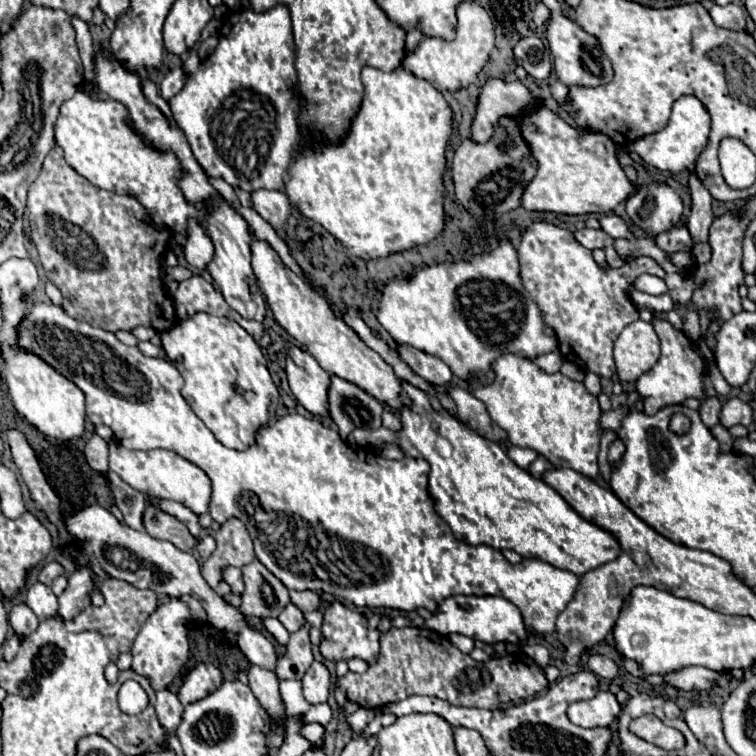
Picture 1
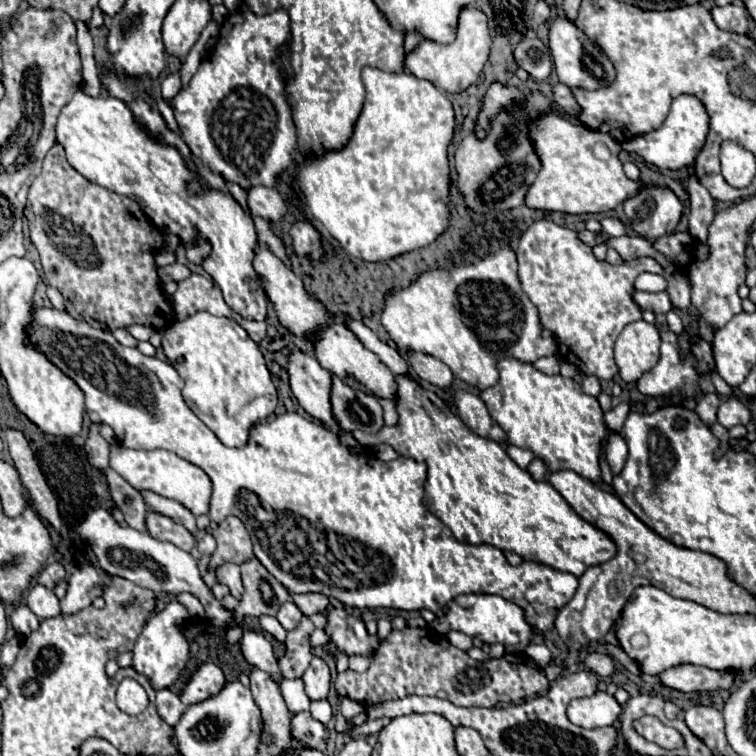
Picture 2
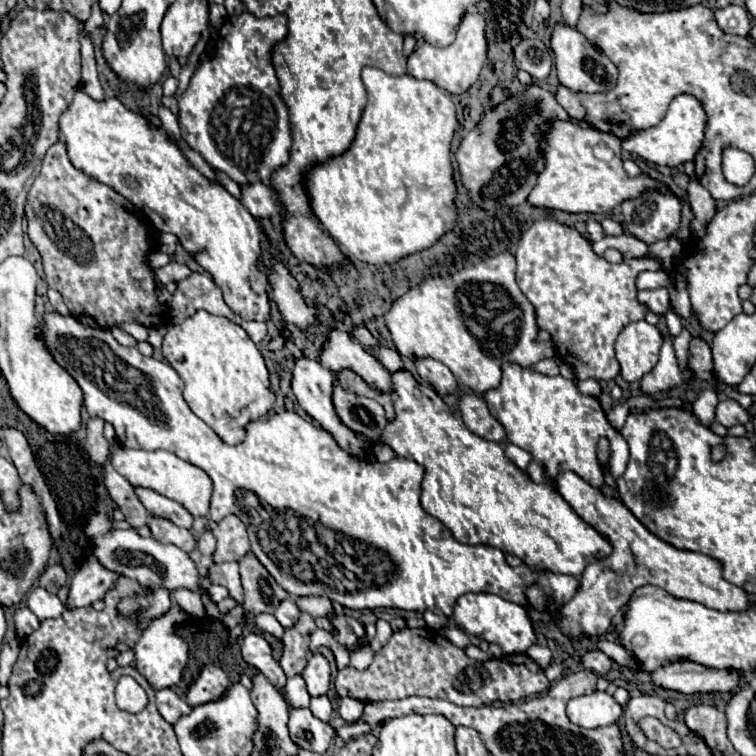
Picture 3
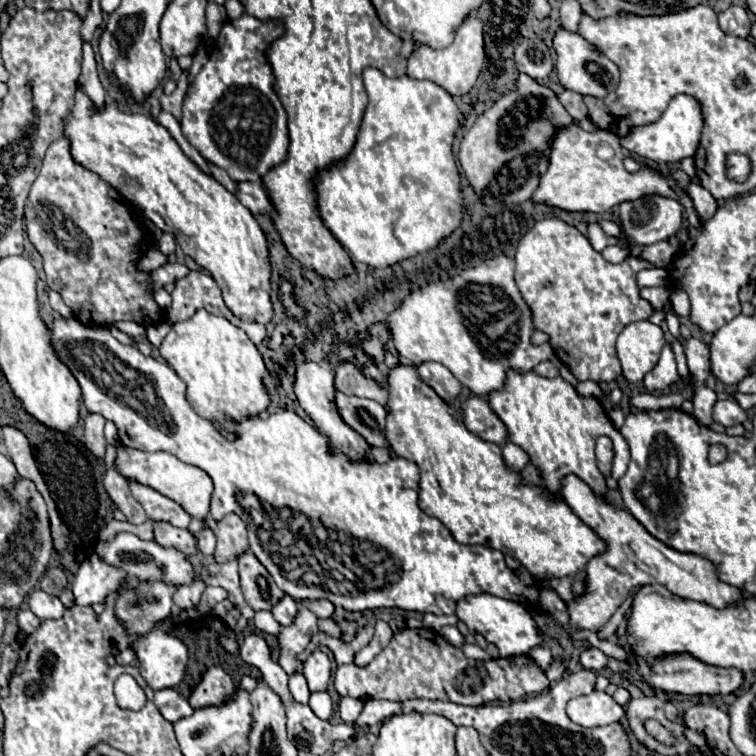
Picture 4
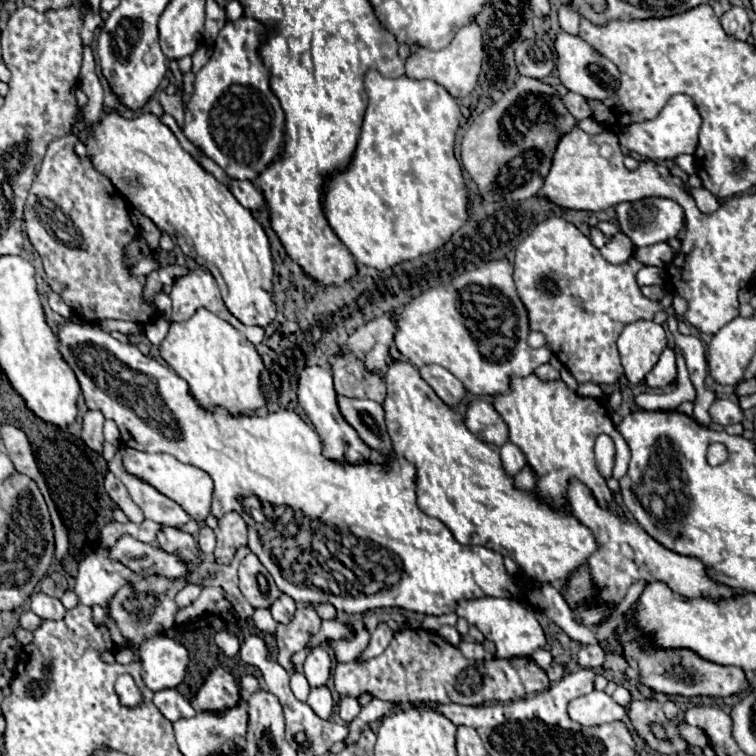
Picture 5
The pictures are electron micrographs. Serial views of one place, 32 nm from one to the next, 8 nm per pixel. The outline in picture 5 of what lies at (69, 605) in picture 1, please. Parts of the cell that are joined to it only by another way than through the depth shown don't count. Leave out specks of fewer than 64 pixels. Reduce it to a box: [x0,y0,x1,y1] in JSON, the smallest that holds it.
[74,550,132,606]

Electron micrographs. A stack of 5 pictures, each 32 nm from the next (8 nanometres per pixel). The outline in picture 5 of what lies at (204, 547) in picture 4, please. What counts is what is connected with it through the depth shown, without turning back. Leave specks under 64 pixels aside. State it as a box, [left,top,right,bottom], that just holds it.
[198,526,216,554]

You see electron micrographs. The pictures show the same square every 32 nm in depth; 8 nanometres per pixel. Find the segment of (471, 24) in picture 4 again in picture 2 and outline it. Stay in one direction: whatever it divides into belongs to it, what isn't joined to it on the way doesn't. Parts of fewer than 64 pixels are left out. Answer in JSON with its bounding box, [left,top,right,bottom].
[404,6,492,92]

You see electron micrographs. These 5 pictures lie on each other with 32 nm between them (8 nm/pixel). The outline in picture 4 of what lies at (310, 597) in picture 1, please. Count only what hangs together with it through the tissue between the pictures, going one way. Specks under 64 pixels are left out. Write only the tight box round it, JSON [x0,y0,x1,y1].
[298,600,334,618]

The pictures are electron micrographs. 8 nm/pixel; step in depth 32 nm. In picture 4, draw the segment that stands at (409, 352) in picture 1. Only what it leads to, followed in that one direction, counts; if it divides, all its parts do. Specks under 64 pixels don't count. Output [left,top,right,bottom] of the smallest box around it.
[418,362,462,400]

